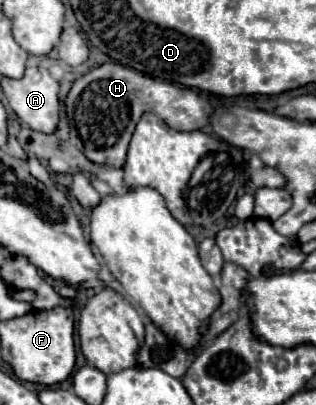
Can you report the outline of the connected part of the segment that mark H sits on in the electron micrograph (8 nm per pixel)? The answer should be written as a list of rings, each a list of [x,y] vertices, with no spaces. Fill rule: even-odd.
[[[115,62],[101,64],[77,78],[67,96],[67,116],[83,142],[85,156],[97,164],[113,168],[125,166],[127,146],[143,112],[157,114],[173,130],[203,130],[209,124],[211,106],[191,88],[149,78]],[[89,140],[95,144],[97,152],[89,152]]]

